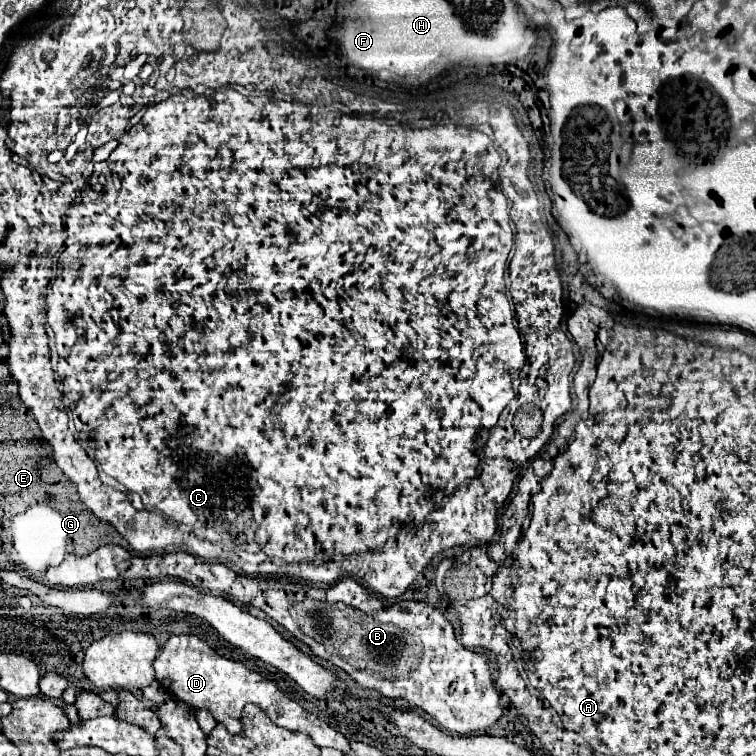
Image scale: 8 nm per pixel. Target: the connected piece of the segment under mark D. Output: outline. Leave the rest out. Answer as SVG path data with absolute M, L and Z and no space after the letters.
M193 634L171 636L167 640L165 648L159 650L159 654L153 662L153 668L155 668L157 682L167 692L175 694L179 700L189 704L193 710L211 712L213 718L217 722L225 724L229 732L242 732L241 710L247 702L253 702L253 704L261 706L275 724L279 724L291 732L305 732L307 736L311 736L311 740L317 746L329 746L329 748L337 748L341 752L349 752L349 742L343 734L333 730L327 722L319 720L311 712L303 710L297 702L291 702L281 690L275 688L273 682L261 678L261 674L245 668L239 662L231 662L231 660L215 654L215 650L205 640L201 640Z

